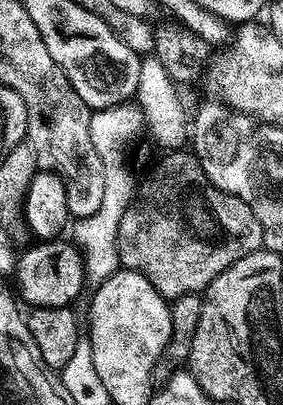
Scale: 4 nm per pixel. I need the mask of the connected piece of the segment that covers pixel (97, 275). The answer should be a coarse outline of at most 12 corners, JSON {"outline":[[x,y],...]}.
{"outline":[[142,108],[91,115],[105,200],[74,223],[92,287],[120,269],[117,232],[137,178],[127,150],[144,137]]}

